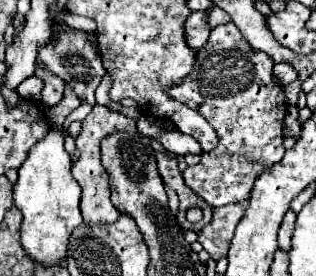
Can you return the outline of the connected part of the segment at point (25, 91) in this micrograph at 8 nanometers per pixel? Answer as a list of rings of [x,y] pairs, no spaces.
[[[28,77],[22,81],[22,85],[16,89],[22,97],[28,97],[28,99],[38,99],[40,97],[40,81],[34,81],[34,77]]]

